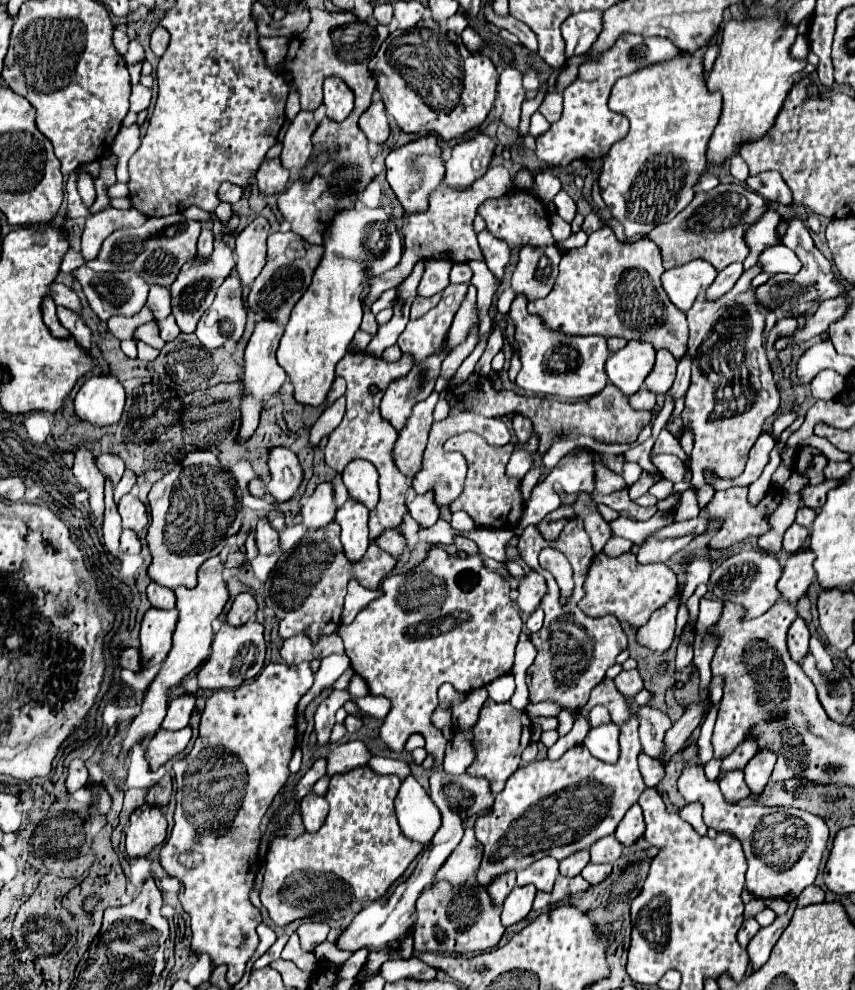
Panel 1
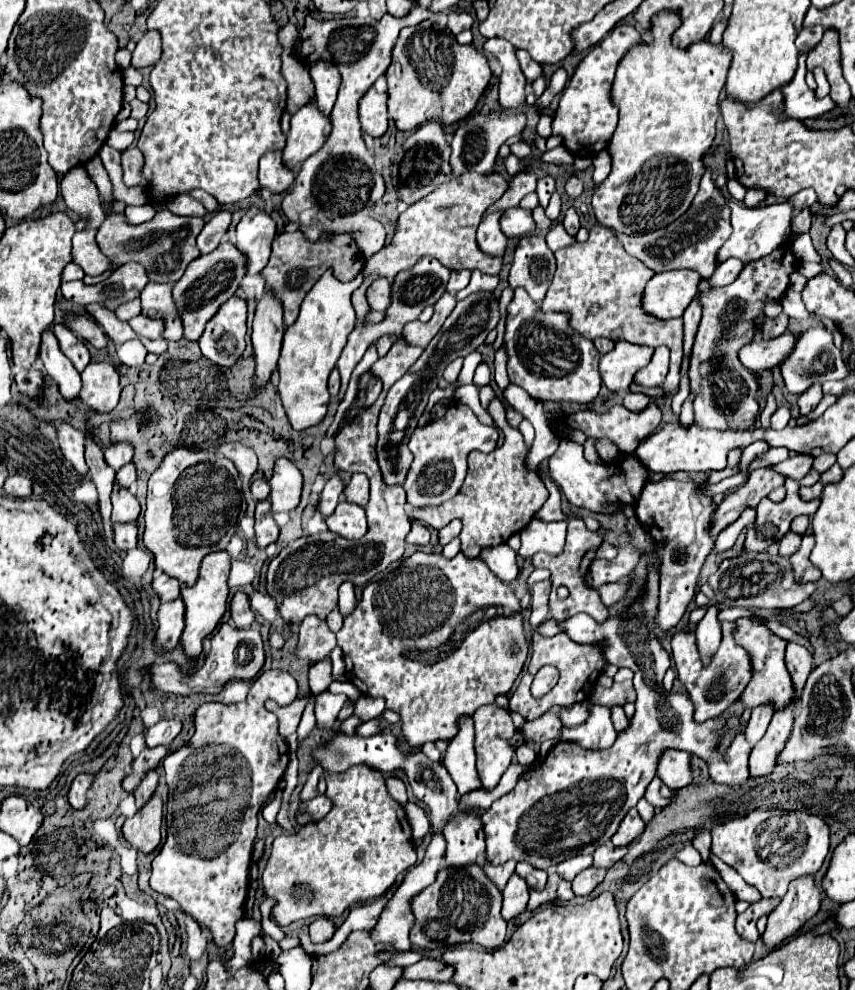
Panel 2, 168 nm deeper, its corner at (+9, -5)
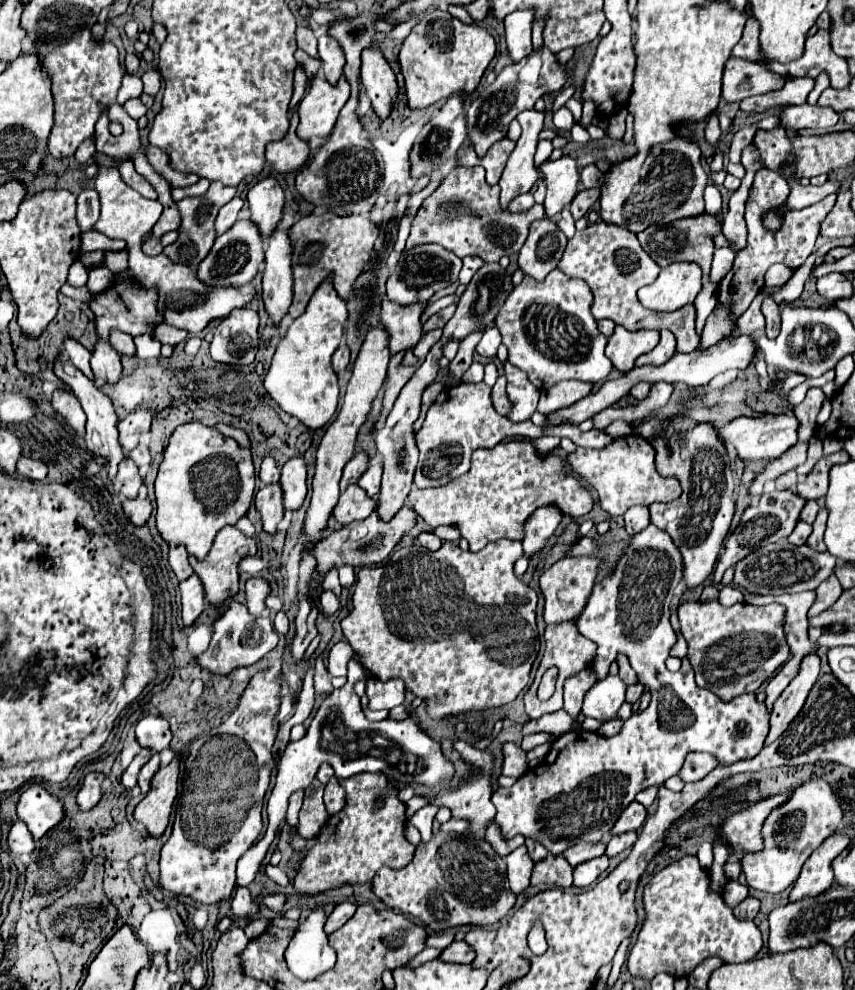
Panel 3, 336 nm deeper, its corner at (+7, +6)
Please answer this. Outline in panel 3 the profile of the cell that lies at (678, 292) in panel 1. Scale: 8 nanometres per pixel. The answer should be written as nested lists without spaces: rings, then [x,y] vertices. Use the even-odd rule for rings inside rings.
[[[674,262],[658,278],[638,290],[642,306],[656,312],[674,312],[692,304],[702,290],[702,270],[694,262]]]

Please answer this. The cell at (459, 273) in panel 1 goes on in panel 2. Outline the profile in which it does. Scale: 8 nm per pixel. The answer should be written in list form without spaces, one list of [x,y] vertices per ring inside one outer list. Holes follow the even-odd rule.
[[[462,269],[462,271],[452,271],[450,275],[450,281],[448,281],[448,293],[450,295],[456,295],[460,289],[464,289],[470,281],[470,271],[468,269]]]

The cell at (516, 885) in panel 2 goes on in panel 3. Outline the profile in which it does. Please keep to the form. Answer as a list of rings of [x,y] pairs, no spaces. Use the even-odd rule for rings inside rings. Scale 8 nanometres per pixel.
[[[524,846],[516,848],[510,856],[506,856],[506,862],[508,862],[510,890],[514,894],[524,892],[530,886],[530,874],[534,868],[534,862],[530,860],[530,856],[526,856],[526,848]]]

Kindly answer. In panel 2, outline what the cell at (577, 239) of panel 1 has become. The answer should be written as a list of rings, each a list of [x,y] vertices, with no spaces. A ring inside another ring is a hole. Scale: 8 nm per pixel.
[[[562,223],[552,225],[550,231],[546,233],[546,243],[548,243],[548,247],[550,247],[552,251],[558,251],[558,249],[562,249],[562,247],[566,247],[568,243],[574,243],[574,241],[576,241],[576,239],[566,233],[566,229],[564,229]]]

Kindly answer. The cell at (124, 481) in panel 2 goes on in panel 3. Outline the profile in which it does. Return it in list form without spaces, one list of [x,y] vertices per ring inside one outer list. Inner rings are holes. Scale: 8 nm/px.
[[[136,446],[132,452],[128,452],[128,458],[130,460],[134,460],[134,464],[138,466],[138,468],[148,468],[150,466],[150,454],[148,454],[148,448],[146,446]]]

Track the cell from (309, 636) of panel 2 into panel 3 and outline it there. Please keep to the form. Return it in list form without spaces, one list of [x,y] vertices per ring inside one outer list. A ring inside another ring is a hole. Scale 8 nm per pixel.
[[[322,592],[320,594],[320,608],[324,616],[332,616],[340,608],[340,600],[332,592]]]

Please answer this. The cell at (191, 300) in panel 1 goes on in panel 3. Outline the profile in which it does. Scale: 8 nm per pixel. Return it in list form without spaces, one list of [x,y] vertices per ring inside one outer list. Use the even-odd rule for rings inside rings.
[[[238,220],[228,232],[216,238],[212,250],[208,256],[198,264],[196,276],[202,284],[214,288],[214,286],[244,286],[256,276],[258,264],[264,260],[264,250],[262,250],[262,238],[258,236],[258,230],[250,220]]]

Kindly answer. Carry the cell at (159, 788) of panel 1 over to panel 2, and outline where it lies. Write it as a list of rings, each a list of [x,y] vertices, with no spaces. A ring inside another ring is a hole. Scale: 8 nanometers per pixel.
[[[152,769],[144,775],[144,779],[140,781],[140,785],[134,789],[134,797],[136,797],[136,807],[142,807],[156,791],[158,785],[158,773]]]

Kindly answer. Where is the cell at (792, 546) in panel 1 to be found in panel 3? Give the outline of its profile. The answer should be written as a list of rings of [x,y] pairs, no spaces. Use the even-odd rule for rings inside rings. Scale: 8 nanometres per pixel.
[[[800,520],[800,522],[796,524],[796,528],[792,530],[792,534],[788,536],[788,542],[794,544],[794,546],[802,546],[802,544],[806,542],[806,538],[810,536],[810,532],[812,532],[812,526]]]

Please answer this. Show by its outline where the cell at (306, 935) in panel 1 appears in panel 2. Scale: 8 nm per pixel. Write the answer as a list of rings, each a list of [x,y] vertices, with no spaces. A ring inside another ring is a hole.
[[[316,919],[314,923],[310,923],[310,937],[314,943],[326,943],[336,931],[336,923],[332,919]]]

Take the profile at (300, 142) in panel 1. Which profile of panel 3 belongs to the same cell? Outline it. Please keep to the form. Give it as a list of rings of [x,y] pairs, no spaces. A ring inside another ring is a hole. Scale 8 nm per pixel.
[[[320,72],[312,80],[302,102],[298,104],[298,116],[300,116],[298,138],[302,140],[308,140],[312,136],[326,138],[334,128],[334,122],[342,106],[346,104],[348,96],[350,96],[350,86],[346,84],[344,76],[336,86],[330,86],[324,74]]]

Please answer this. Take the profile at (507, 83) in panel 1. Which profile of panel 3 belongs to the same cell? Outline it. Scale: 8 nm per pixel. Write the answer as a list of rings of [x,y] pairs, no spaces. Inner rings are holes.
[[[512,12],[504,20],[506,46],[508,46],[508,54],[514,62],[520,62],[522,58],[526,58],[532,52],[532,40],[530,40],[532,24],[530,24],[530,20],[532,20],[530,12]]]

